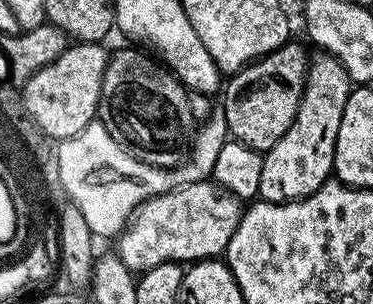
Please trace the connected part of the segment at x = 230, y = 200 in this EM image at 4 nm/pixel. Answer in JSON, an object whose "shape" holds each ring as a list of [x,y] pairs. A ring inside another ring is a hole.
{"shape":[[[214,182],[181,184],[172,192],[154,196],[135,209],[128,225],[117,237],[117,255],[133,274],[168,262],[198,262],[219,258],[233,238],[233,230],[243,217],[239,197]]]}

